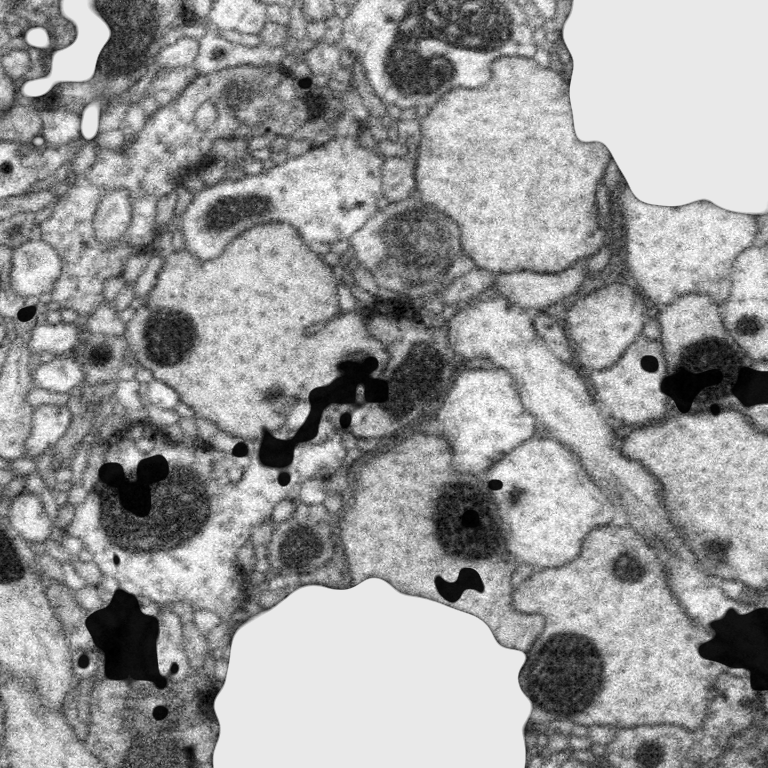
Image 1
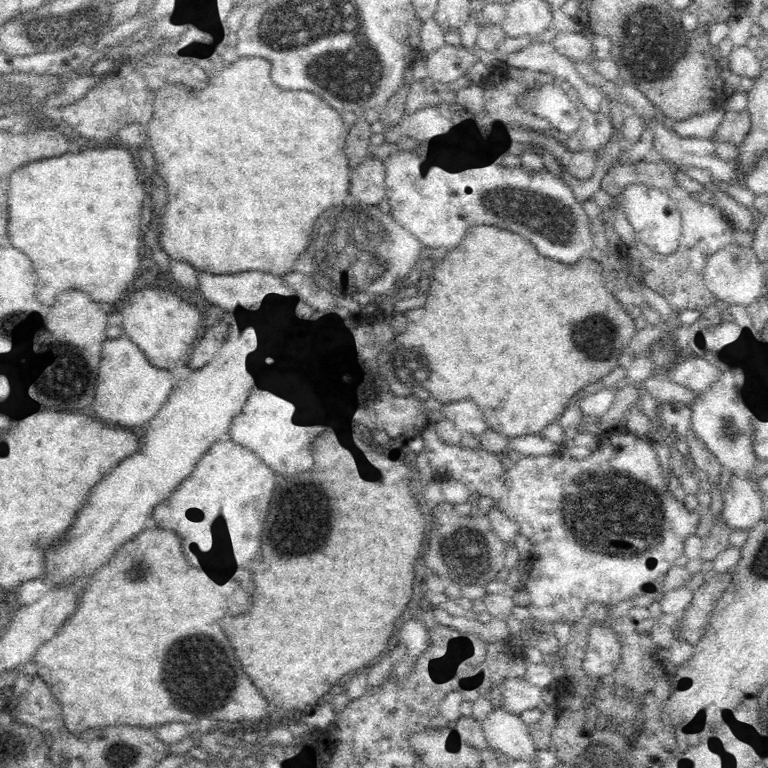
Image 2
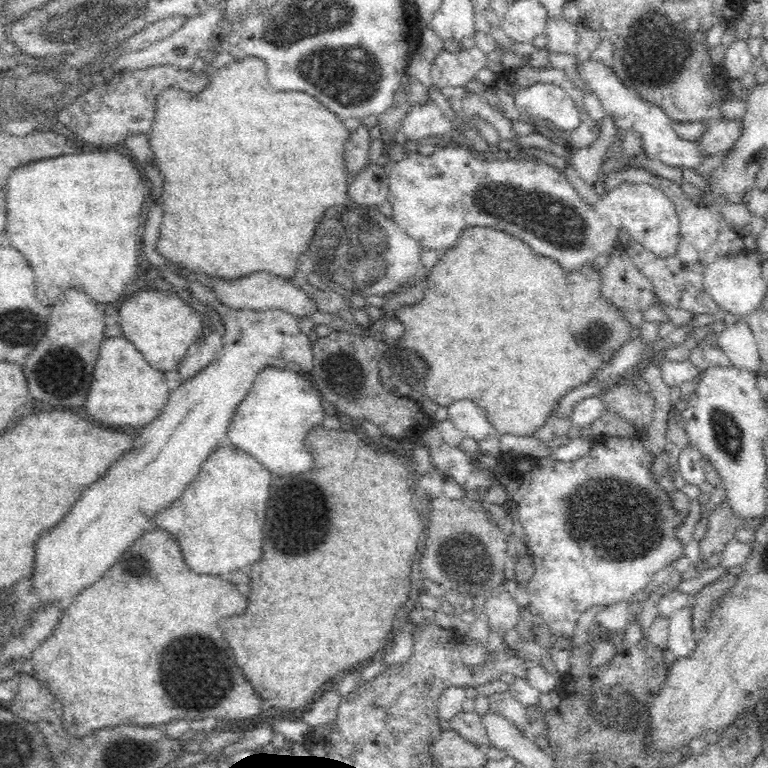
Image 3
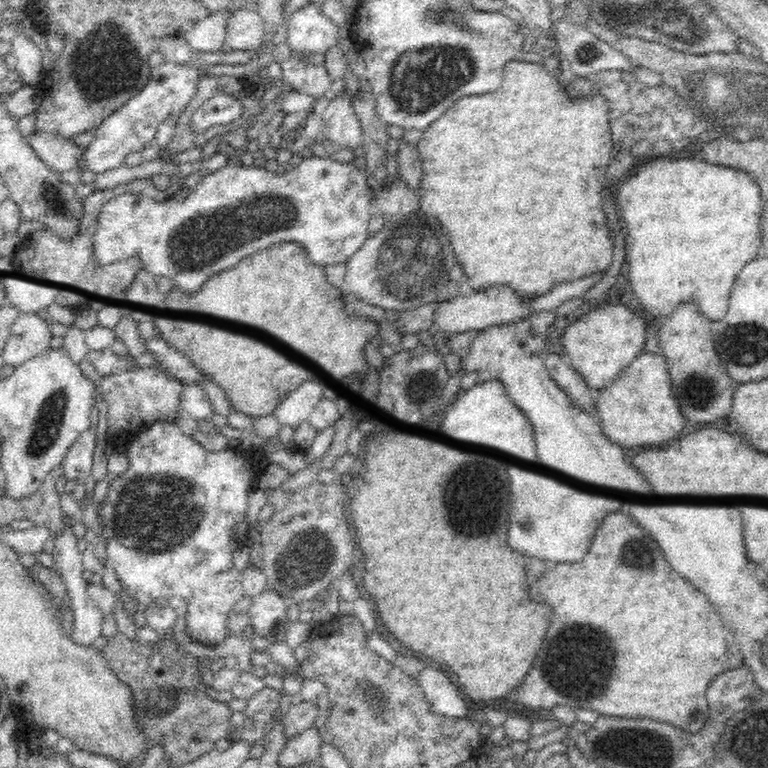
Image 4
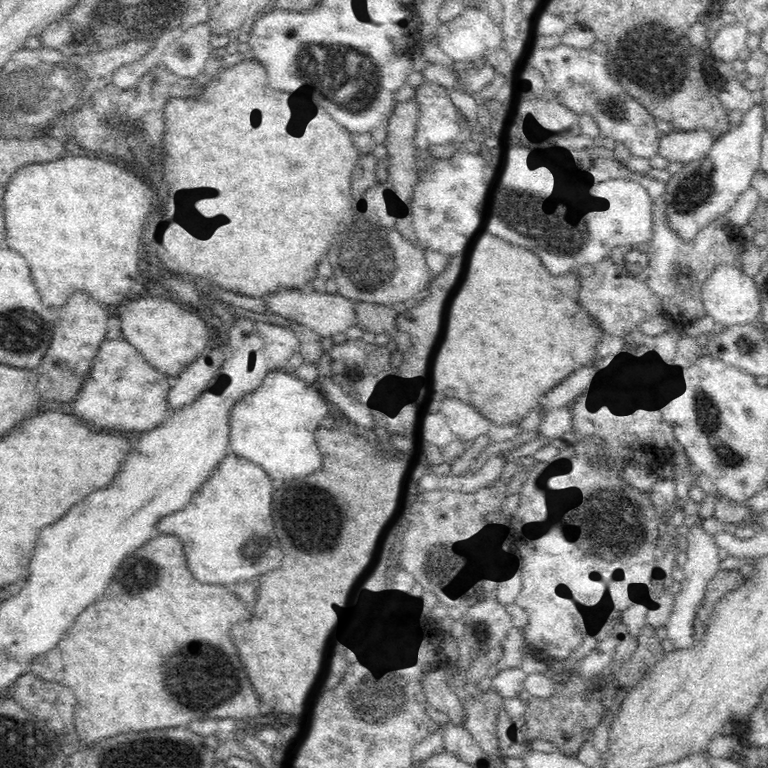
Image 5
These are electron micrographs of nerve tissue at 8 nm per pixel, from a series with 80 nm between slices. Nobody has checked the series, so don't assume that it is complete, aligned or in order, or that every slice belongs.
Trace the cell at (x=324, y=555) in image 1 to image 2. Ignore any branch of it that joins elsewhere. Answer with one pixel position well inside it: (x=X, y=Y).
(x=464, y=549)

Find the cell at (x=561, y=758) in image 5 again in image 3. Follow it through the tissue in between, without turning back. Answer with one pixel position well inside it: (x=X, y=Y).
(x=503, y=734)

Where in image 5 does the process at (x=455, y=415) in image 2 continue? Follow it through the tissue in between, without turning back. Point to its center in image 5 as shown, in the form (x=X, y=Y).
(x=467, y=424)

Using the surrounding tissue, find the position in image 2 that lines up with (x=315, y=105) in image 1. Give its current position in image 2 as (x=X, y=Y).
(x=452, y=105)

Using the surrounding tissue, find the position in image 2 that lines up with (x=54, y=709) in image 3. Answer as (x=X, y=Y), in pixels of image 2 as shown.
(x=54, y=709)

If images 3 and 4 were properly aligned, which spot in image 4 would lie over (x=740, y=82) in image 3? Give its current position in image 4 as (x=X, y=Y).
(x=24, y=90)

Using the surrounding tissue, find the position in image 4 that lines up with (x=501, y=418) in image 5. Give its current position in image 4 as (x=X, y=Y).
(x=259, y=406)

